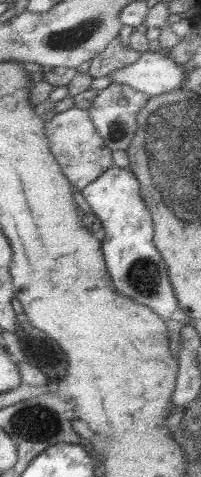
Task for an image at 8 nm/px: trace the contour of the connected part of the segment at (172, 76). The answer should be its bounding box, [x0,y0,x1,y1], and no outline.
[108,51,185,98]

